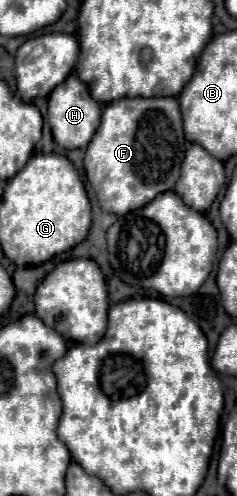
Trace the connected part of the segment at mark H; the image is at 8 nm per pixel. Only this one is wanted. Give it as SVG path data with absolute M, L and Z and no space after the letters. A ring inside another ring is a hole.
M71 74L67 76L65 82L61 82L51 94L49 94L49 126L53 132L53 138L59 146L63 148L85 148L95 130L99 128L101 122L101 104L95 102L91 98L91 94L87 94L87 86L83 86L83 82Z

